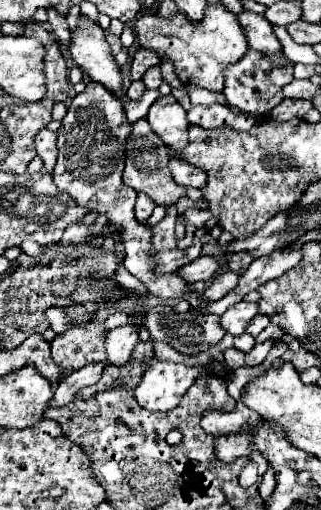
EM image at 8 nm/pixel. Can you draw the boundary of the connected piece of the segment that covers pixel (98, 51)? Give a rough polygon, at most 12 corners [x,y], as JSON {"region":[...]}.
{"region":[[79,16],[67,50],[91,80],[121,98],[105,30]]}

